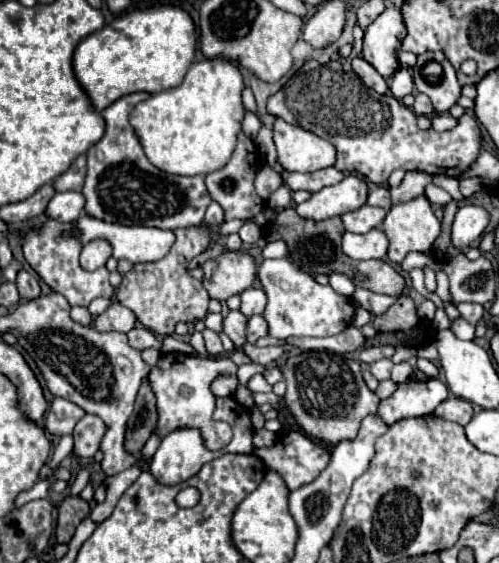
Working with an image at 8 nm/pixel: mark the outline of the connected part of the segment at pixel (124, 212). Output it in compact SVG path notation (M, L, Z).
M147 92L127 94L101 112L107 122L107 128L105 128L105 136L87 150L87 178L85 178L85 186L83 186L83 194L87 200L85 212L103 222L115 222L115 224L125 224L125 226L139 224L139 226L155 226L155 228L165 228L165 230L199 226L203 222L207 206L213 202L205 188L203 176L175 176L175 174L167 174L167 172L155 168L147 160L143 146L141 146L135 130L129 124L129 112L135 108L135 104L139 104L141 100L147 100L147 98L149 98Z

